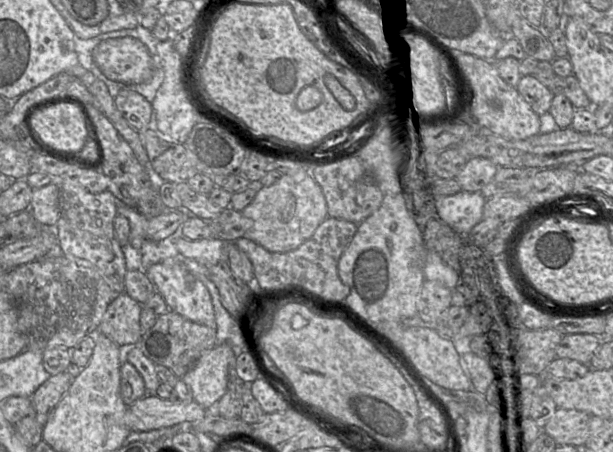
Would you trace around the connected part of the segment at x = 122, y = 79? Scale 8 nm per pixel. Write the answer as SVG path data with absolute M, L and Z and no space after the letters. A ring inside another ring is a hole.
M133 37L100 42L93 51L93 61L107 79L122 84L147 82L155 71L147 47Z

